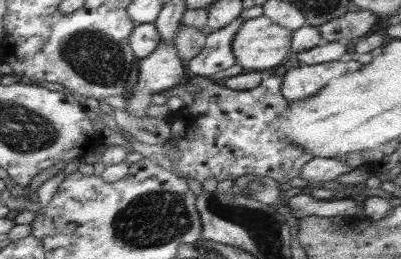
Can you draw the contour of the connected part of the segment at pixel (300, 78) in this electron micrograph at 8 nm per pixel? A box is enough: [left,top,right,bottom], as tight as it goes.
[280,60,360,101]

